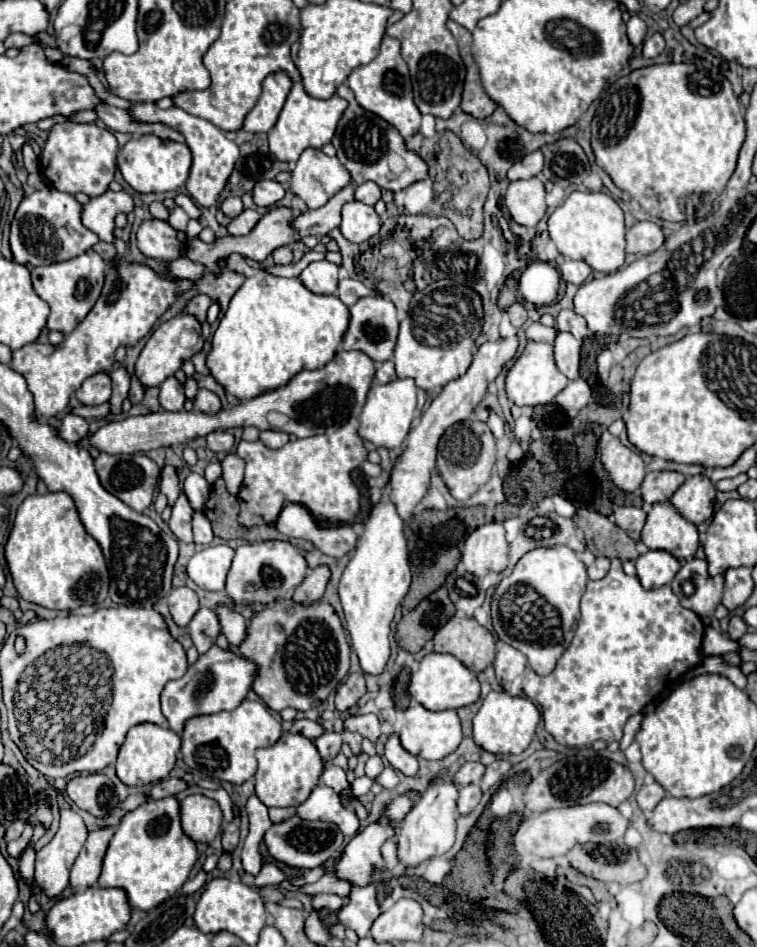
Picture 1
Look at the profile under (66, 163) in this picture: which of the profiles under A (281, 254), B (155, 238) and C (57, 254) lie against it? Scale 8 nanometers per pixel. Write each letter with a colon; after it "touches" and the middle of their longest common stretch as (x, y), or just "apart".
A: apart
B: apart
C: touches (59, 190)

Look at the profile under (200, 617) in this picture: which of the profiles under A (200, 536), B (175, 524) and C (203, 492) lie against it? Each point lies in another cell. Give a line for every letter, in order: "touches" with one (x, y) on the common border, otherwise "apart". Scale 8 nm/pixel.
A: apart
B: apart
C: apart

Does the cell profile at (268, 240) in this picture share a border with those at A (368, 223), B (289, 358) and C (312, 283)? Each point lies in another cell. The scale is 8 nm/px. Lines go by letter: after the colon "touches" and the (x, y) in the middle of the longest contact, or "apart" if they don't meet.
A: apart
B: touches (239, 255)
C: apart

